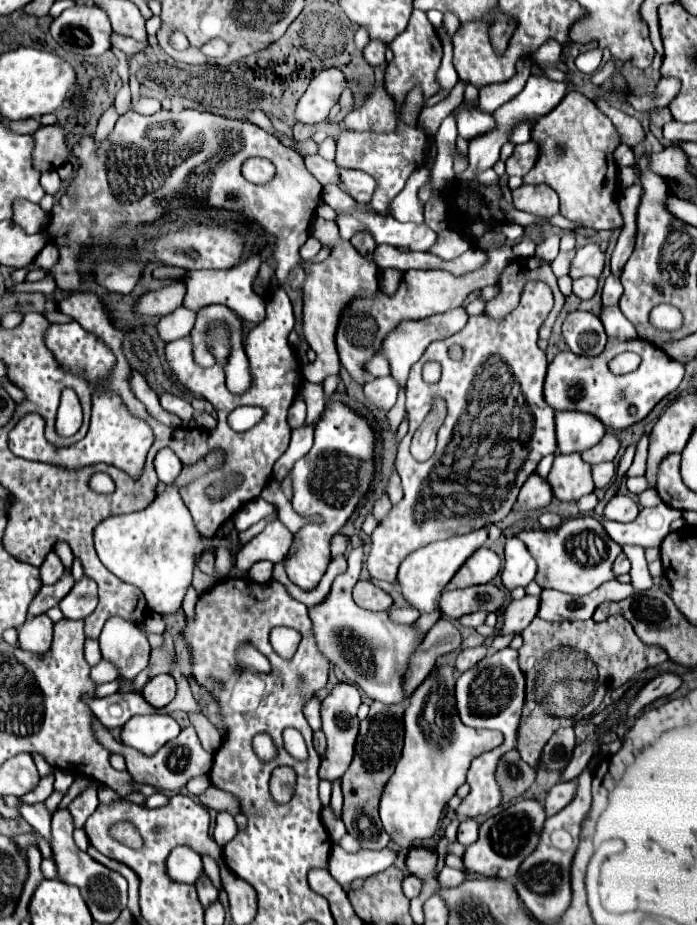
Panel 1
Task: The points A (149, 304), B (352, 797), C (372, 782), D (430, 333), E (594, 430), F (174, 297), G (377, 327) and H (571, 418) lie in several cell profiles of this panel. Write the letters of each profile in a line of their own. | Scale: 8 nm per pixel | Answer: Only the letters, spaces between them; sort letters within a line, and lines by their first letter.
A F
B C
D
E H
G

